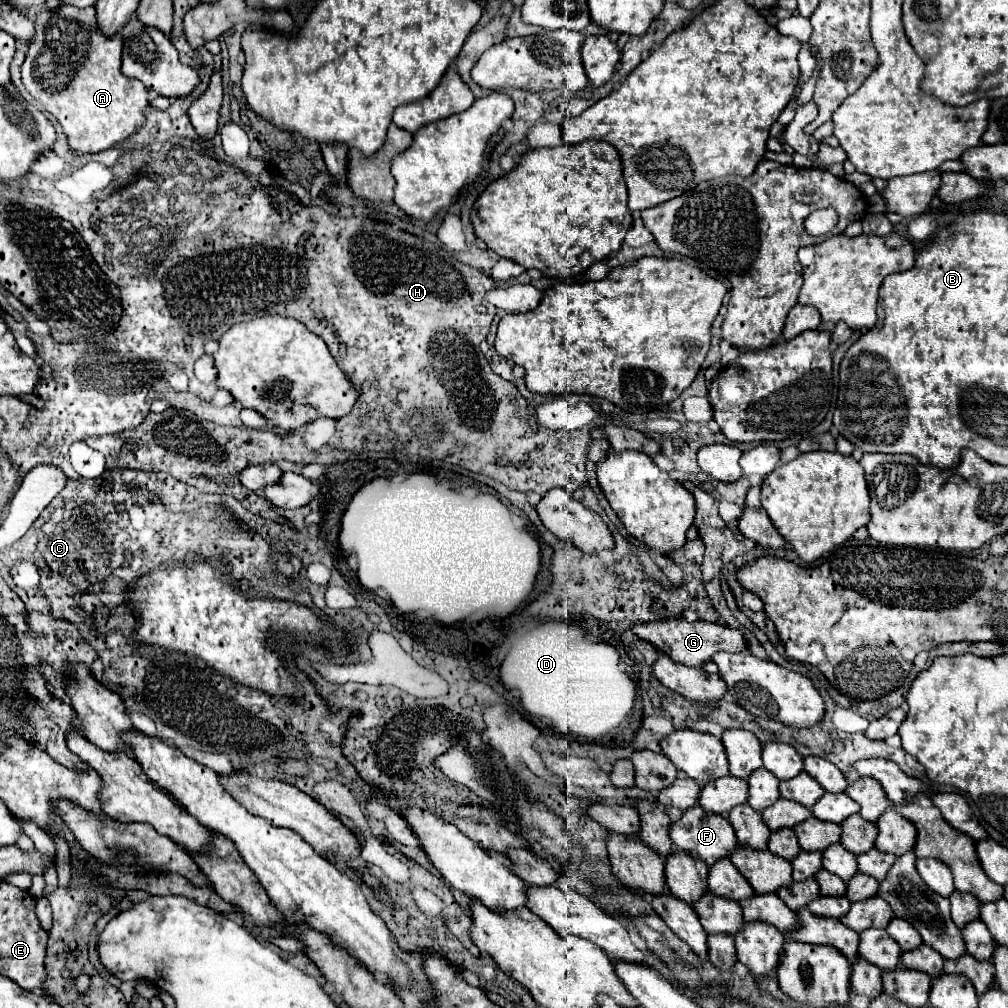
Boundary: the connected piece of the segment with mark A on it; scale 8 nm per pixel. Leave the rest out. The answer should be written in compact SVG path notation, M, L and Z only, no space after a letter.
M70 4L58 6L54 10L44 10L36 18L36 36L28 46L26 60L22 64L22 82L26 90L32 94L36 102L42 104L46 112L50 112L62 126L68 136L68 144L72 152L94 154L116 144L124 142L132 134L136 134L144 124L144 110L150 106L148 90L140 80L130 80L122 74L122 38L116 34L114 38L106 38L94 16L94 8L76 8Z

